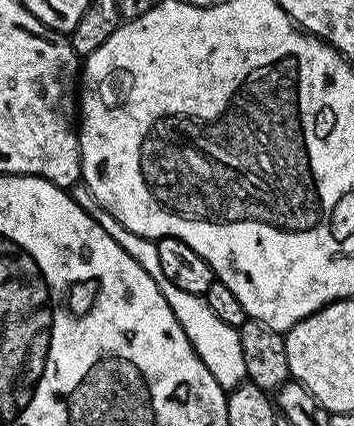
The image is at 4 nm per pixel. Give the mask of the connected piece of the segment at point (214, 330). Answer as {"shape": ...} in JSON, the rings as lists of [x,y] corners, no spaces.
{"shape":[[[76,186],[73,194],[75,200],[85,209],[85,213],[89,213],[89,217],[93,217],[93,221],[97,221],[97,225],[101,225],[101,229],[105,229],[105,233],[109,233],[109,237],[113,237],[113,241],[117,241],[117,245],[121,245],[121,249],[125,249],[125,253],[129,253],[129,257],[133,257],[133,261],[137,261],[137,265],[141,265],[141,269],[149,273],[149,277],[153,277],[157,289],[161,289],[165,301],[169,301],[169,309],[173,309],[173,317],[177,317],[181,329],[185,329],[185,337],[189,337],[197,357],[201,357],[205,369],[213,373],[213,381],[217,381],[217,385],[221,385],[227,393],[245,382],[247,374],[245,373],[245,357],[241,354],[239,328],[230,327],[225,325],[225,321],[220,321],[213,314],[213,309],[209,309],[204,296],[185,293],[185,289],[177,289],[177,285],[173,285],[173,281],[169,281],[169,277],[161,273],[161,260],[157,258],[156,240],[146,239],[125,229],[125,225],[121,225],[121,221],[117,221],[117,217],[113,217],[109,209],[102,207],[97,197],[93,197],[93,193],[88,191],[86,186]]]}

